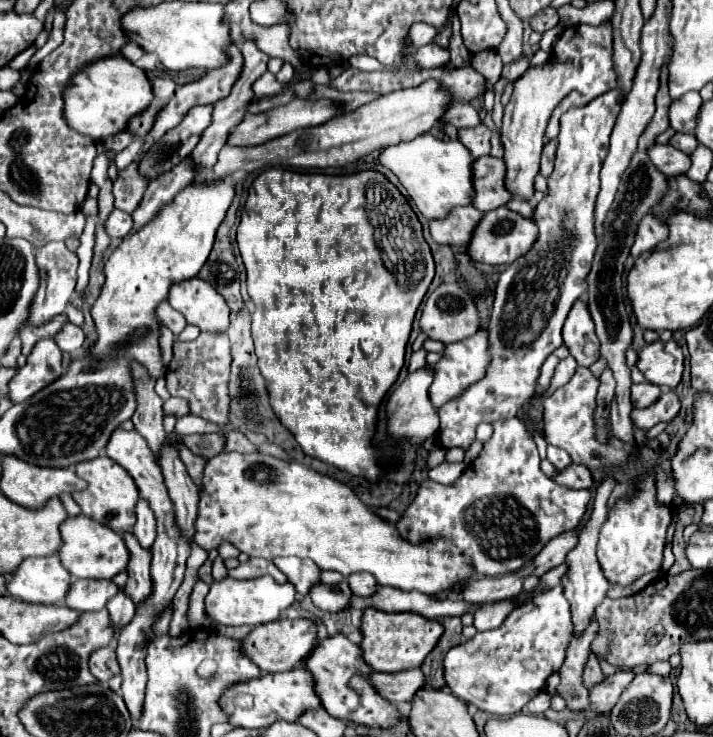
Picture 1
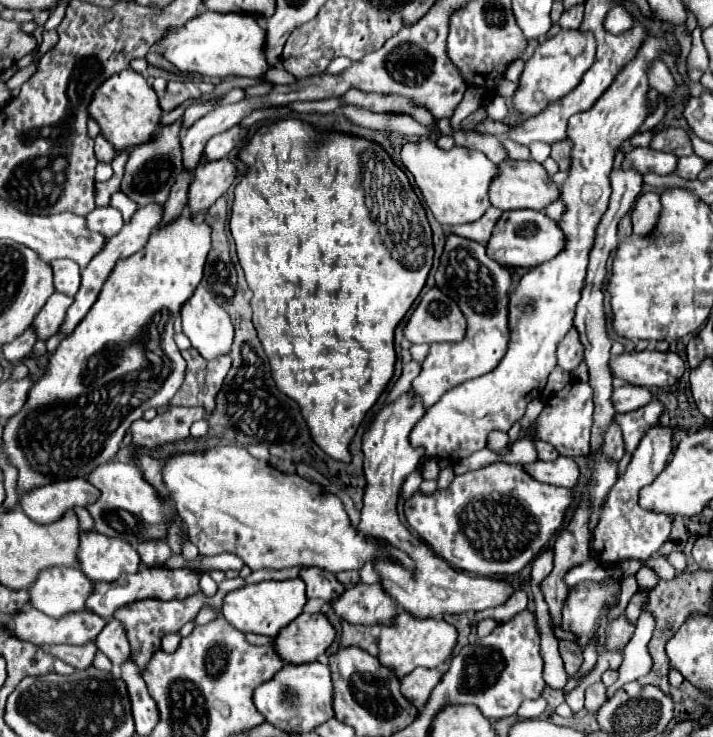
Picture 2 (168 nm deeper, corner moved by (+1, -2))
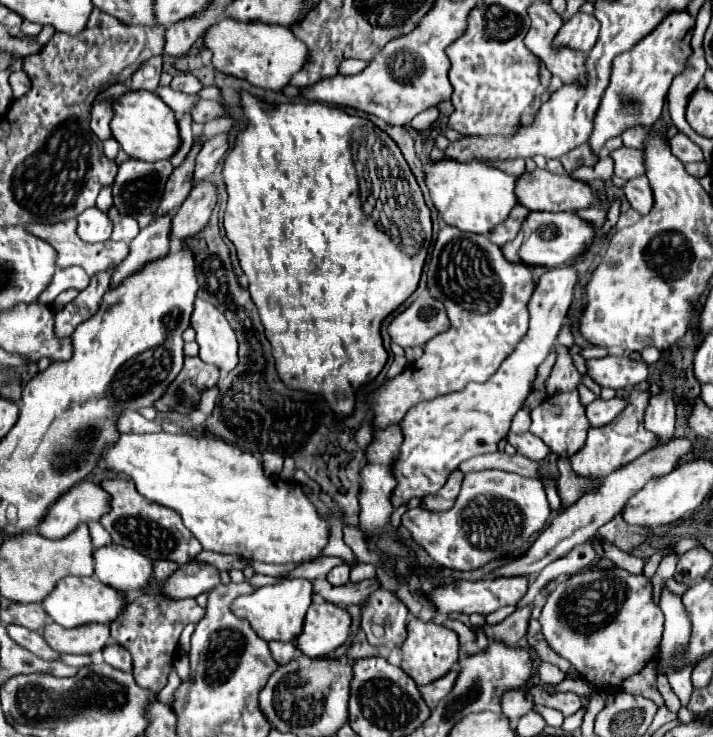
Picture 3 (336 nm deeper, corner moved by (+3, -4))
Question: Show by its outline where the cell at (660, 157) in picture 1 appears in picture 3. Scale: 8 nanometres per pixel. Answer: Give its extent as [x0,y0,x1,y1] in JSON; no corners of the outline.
[610,147,646,179]

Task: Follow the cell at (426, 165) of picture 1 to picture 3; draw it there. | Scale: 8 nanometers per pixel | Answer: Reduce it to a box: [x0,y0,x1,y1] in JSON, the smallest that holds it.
[426,161,518,235]

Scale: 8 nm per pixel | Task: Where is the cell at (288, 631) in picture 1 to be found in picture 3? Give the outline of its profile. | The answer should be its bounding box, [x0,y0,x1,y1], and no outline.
[298,603,350,657]

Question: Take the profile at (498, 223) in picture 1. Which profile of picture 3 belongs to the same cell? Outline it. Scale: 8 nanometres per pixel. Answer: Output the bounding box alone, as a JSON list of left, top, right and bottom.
[502,211,596,267]

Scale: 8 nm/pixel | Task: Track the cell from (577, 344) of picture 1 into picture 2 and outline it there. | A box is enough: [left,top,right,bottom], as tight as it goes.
[556,327,584,371]

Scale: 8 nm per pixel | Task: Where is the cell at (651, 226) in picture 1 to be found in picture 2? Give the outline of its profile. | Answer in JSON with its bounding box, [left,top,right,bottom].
[632,191,660,237]

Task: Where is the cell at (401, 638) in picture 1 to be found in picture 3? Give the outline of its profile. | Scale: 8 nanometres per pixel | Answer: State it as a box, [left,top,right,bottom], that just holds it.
[402,617,460,685]

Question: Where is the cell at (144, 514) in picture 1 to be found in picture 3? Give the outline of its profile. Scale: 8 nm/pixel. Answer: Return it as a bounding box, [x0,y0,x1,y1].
[154,561,178,583]

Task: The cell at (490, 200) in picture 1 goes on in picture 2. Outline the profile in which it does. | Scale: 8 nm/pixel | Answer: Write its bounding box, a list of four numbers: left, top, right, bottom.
[490,161,558,211]

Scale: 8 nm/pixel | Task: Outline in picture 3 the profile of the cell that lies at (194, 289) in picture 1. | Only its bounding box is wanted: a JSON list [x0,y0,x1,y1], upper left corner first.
[192,299,238,373]

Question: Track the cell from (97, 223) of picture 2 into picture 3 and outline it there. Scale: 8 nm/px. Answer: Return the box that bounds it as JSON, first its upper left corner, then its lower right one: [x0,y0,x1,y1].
[78,207,112,243]

